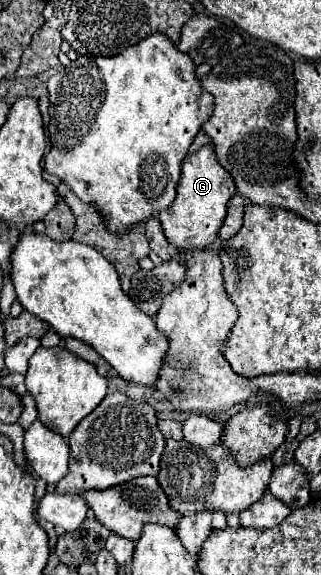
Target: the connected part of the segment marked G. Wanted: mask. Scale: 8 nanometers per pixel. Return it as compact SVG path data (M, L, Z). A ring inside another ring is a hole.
M207 143L199 151L189 153L183 159L181 181L177 185L177 197L159 215L167 241L173 247L185 249L185 251L209 247L217 239L219 227L223 225L223 219L227 215L227 203L235 193L237 191L235 191L235 183L231 175L217 163L213 143Z

